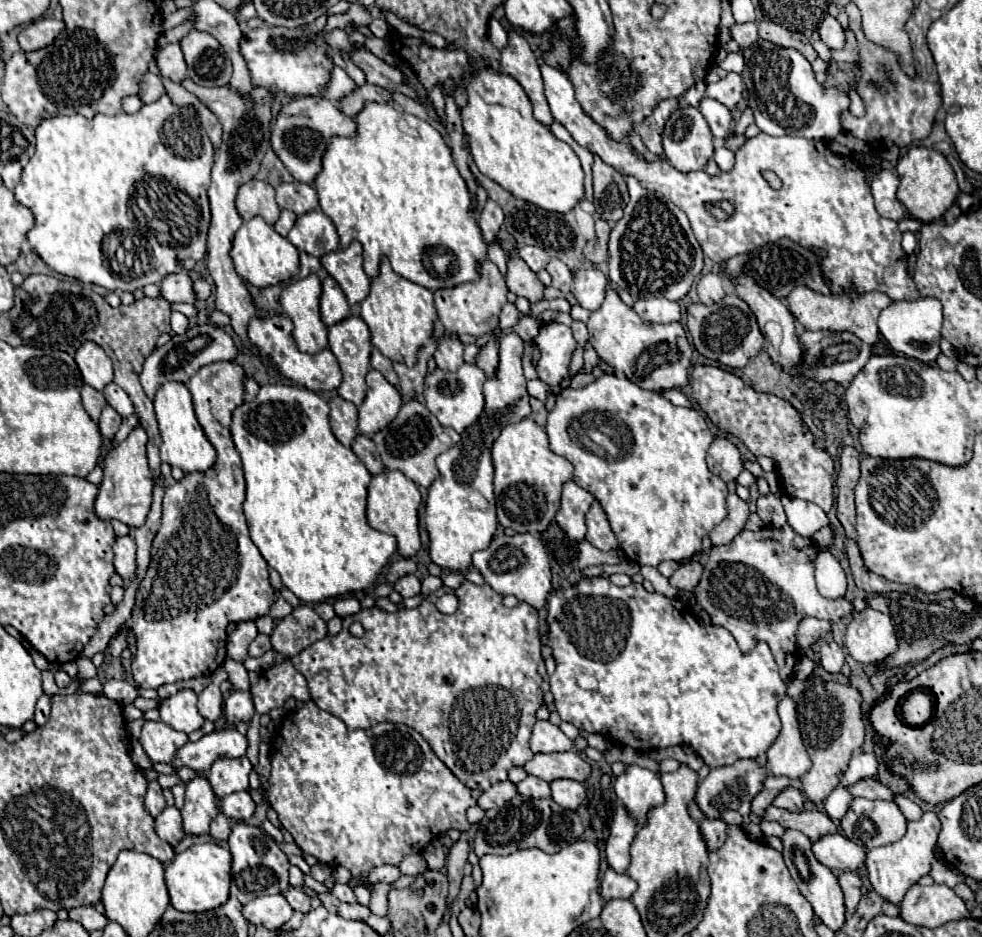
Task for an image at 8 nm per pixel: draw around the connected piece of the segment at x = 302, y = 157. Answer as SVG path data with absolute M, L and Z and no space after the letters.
M303 97L303 99L293 99L273 119L271 147L273 147L275 155L283 161L283 165L289 169L289 173L297 181L307 183L307 185L313 185L315 177L321 171L321 159L323 159L325 151L327 151L327 145L337 135L355 137L357 135L357 123L355 123L355 119L353 117L347 117L329 99Z

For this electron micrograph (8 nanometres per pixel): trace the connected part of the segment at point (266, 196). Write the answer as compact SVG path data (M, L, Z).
M257 179L241 185L237 193L237 211L243 217L243 221L249 221L251 217L259 215L269 225L275 225L281 213L275 201L275 189L269 183Z

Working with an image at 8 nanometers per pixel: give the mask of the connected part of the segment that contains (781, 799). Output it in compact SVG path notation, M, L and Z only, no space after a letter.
M787 787L785 791L777 793L773 799L773 805L787 811L803 811L803 793L795 787Z

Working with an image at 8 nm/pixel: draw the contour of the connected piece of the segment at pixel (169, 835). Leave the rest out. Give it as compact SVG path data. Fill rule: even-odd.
M165 807L161 815L155 819L155 827L157 827L157 835L173 847L177 847L179 841L185 837L183 817L177 807Z

